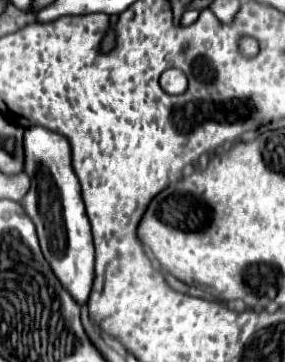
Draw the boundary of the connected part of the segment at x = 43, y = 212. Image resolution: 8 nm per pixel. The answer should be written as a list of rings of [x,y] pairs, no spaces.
[[[44,126],[26,128],[24,170],[34,172],[30,190],[20,200],[20,204],[36,226],[42,254],[60,284],[68,288],[68,294],[78,304],[86,304],[94,282],[94,244],[90,234],[90,222],[80,196],[80,182],[72,170],[72,150],[68,140]]]

